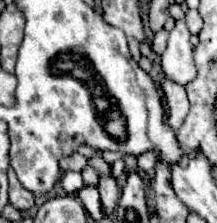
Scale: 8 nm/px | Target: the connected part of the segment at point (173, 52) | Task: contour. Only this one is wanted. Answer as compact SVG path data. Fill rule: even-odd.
M177 21L175 29L169 33L169 43L161 55L163 71L167 79L179 85L187 85L197 77L197 67L193 61L193 45L189 43L189 29L185 21Z

